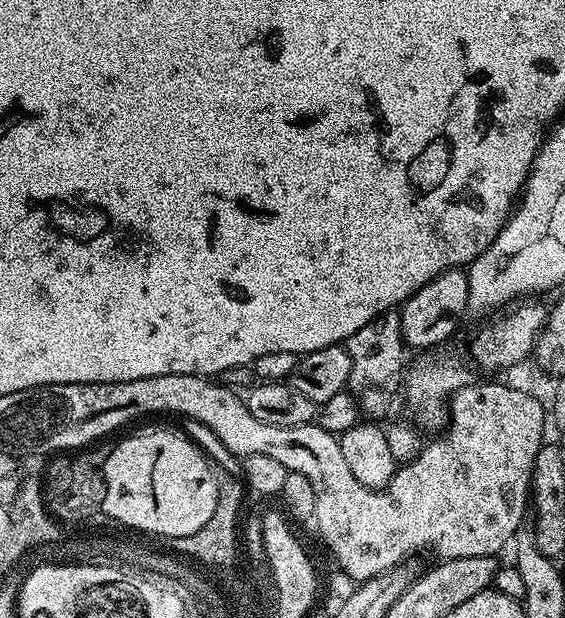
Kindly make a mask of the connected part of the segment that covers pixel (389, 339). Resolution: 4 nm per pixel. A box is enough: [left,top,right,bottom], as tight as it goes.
[345,312,404,420]

